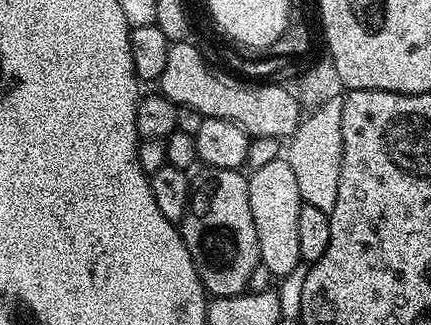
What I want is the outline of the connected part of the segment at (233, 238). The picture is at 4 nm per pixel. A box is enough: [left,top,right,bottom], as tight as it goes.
[181,166,260,299]

